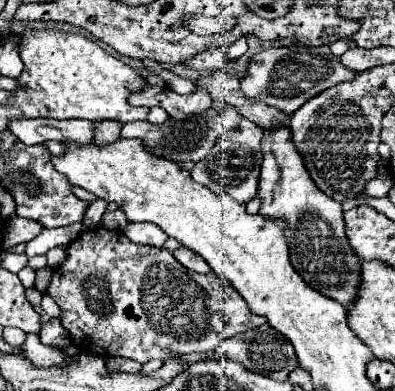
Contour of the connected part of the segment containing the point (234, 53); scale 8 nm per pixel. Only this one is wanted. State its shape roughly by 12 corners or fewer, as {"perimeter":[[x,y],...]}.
{"perimeter":[[241,36],[229,46],[229,60],[247,52],[247,40]]}

